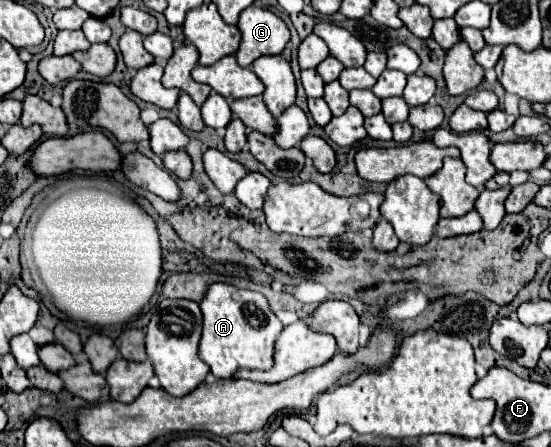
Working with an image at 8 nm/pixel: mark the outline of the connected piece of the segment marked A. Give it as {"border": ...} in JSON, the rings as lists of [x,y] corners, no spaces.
{"border":[[[211,284],[201,300],[203,336],[199,342],[199,358],[209,364],[213,376],[231,378],[237,370],[269,370],[273,368],[273,346],[283,330],[279,318],[271,312],[263,294],[241,290],[231,284]]]}

